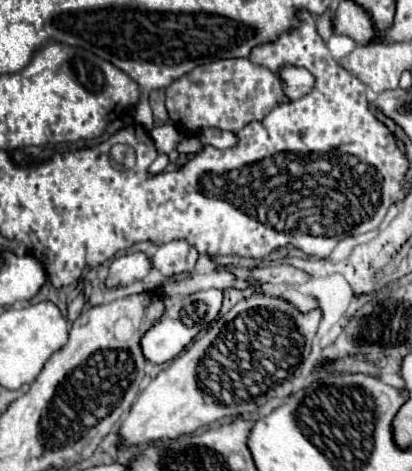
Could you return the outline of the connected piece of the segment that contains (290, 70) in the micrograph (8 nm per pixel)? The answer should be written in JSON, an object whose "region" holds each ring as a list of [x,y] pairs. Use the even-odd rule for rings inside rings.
{"region":[[[285,67],[279,79],[289,99],[301,99],[313,89],[313,75],[303,67]]]}

